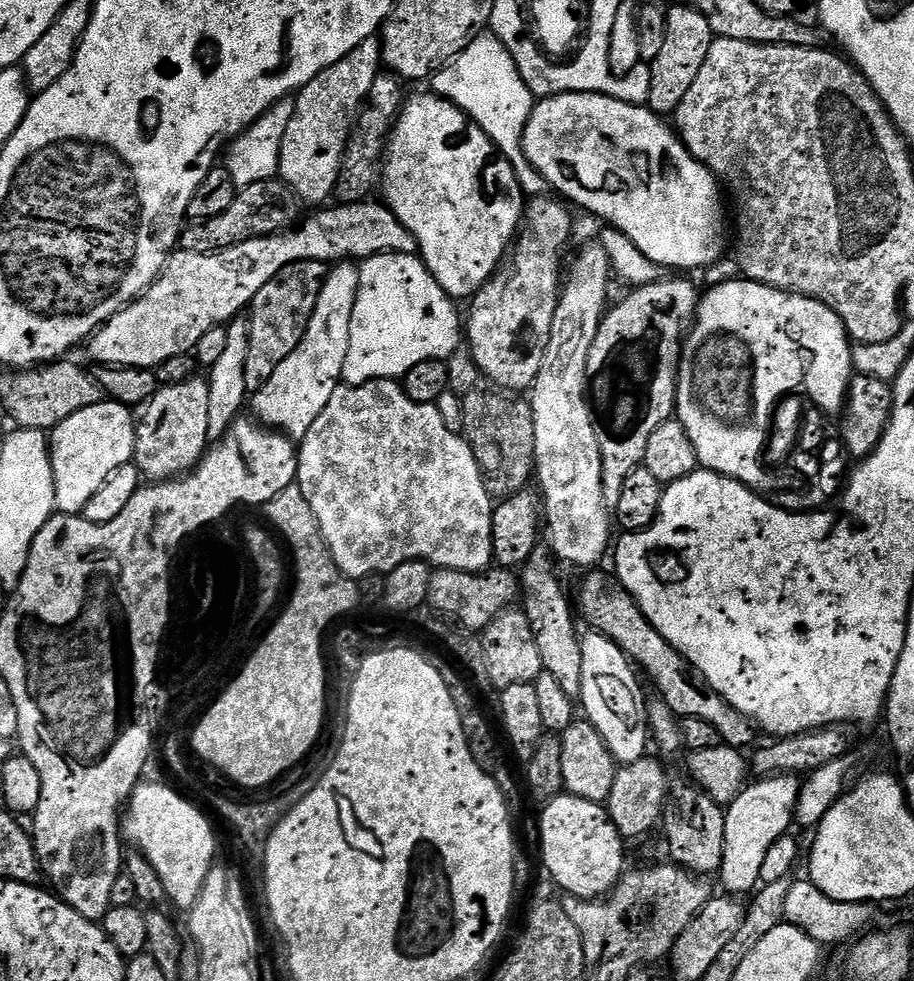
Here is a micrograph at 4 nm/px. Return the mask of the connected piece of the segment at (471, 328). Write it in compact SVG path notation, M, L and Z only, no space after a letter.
M551 195L535 197L527 205L526 219L522 224L522 231L519 233L518 239L515 241L514 247L511 249L510 255L503 261L501 267L496 269L496 275L491 280L485 282L480 287L480 291L475 296L471 297L470 305L472 309L469 310L468 316L466 312L466 347L471 352L474 362L482 370L482 374L486 374L486 378L491 380L496 385L497 389L507 390L512 394L520 394L531 389L534 381L538 378L538 370L542 370L542 358L546 355L546 346L550 342L550 326L554 326L554 310L560 301L560 294L562 291L562 272L560 276L560 255L564 252L564 243L572 236L572 216L569 205L561 202L559 199L552 200Z

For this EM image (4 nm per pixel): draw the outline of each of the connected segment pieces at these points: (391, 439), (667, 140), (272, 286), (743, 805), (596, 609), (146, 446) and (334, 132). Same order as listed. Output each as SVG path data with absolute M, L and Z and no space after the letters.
M371 380L355 386L341 386L330 394L330 402L326 402L326 410L314 418L314 426L306 430L303 440L298 444L298 470L296 484L306 494L306 502L310 502L310 510L314 510L314 518L318 518L318 526L322 530L322 538L334 558L334 562L349 578L356 576L372 576L375 572L387 574L398 566L411 560L423 560L433 569L449 568L459 572L487 573L493 567L492 554L492 509L494 497L486 490L484 475L480 472L478 462L463 435L454 434L442 422L442 415L435 404L419 404L404 392L396 380Z
M568 92L541 99L526 122L524 153L546 178L549 189L561 192L569 205L577 204L605 225L624 232L646 256L664 270L703 270L725 255L724 220L720 217L722 188L716 175L686 150L679 135L663 124L647 106L627 104L612 96L592 92Z
M290 262L254 294L246 312L250 330L250 351L246 354L246 390L255 394L264 383L298 350L298 342L314 318L314 306L318 306L318 294L326 282L330 268L322 262Z
M770 776L749 783L734 802L727 805L726 850L722 854L722 866L718 878L724 882L723 891L728 894L751 893L761 883L762 862L770 846L789 835L794 824L796 803L800 797L801 781L796 776Z
M600 570L589 571L585 576L588 577L580 588L578 612L588 619L587 627L591 631L601 632L603 636L609 636L624 651L629 661L643 675L645 672L652 679L652 684L656 687L655 695L670 706L676 717L702 718L705 722L710 722L714 730L718 730L723 743L741 750L751 749L752 739L758 736L752 721L734 710L734 706L727 704L718 694L718 690L714 690L706 682L706 678L702 678L697 668L677 648L670 646L670 642L666 642L666 638L662 638L658 630L654 630L654 626L648 621L646 614L642 614L638 602L631 592L626 591L623 583L611 575L603 576Z
M204 378L157 387L152 399L143 405L144 417L136 425L134 463L141 477L152 482L175 480L196 467L210 447L210 390Z
M373 38L350 50L342 62L334 62L334 66L322 70L322 74L301 88L295 97L294 118L290 118L286 138L282 138L278 176L291 186L305 205L333 199L338 170L342 166L344 151L348 149L348 139L356 125L356 117L360 115L364 99L370 94L370 86L374 86L381 72L380 42Z

